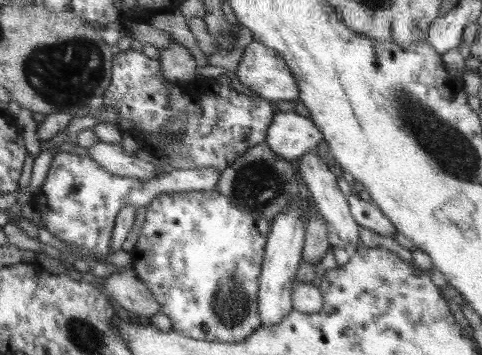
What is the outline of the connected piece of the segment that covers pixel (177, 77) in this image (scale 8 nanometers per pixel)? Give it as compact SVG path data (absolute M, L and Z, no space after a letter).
M173 40L168 48L159 49L158 55L159 70L168 82L185 83L195 78L195 56L183 44Z

